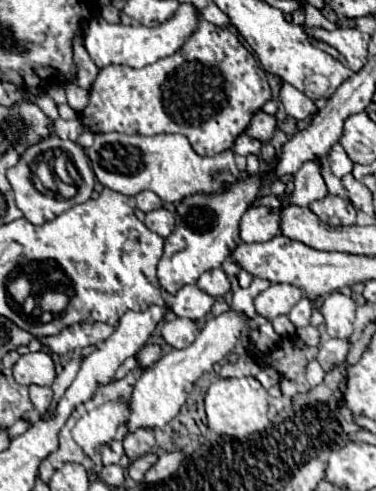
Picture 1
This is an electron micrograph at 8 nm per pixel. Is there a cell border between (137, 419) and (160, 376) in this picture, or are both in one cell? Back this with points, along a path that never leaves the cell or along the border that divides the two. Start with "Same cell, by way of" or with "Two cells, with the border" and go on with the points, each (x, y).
Same cell, by way of (147, 398)

